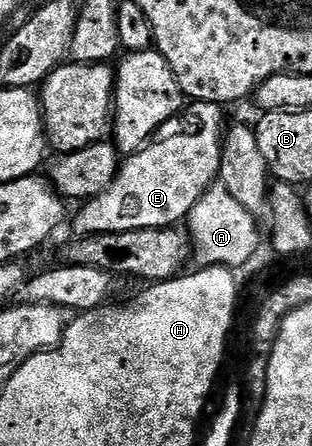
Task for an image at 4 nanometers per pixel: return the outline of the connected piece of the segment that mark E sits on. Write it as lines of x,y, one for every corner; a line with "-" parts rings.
195,102
193,107
198,114
194,131
166,135
163,139
155,138
147,142
141,151
125,156
121,160
118,176
106,191
79,206
82,208
74,219
79,236
172,227
189,216
196,201
200,201
200,197
204,197
206,190
215,186
218,179
224,134
223,108
219,104

